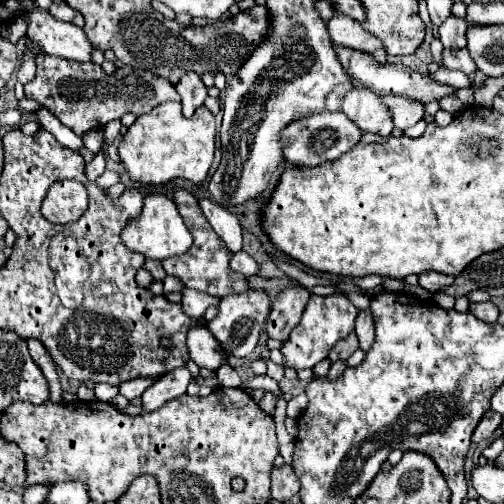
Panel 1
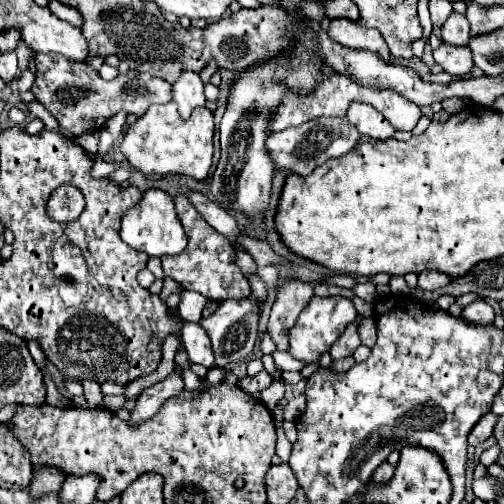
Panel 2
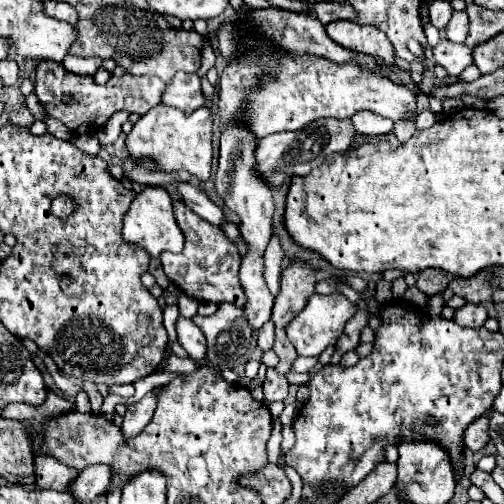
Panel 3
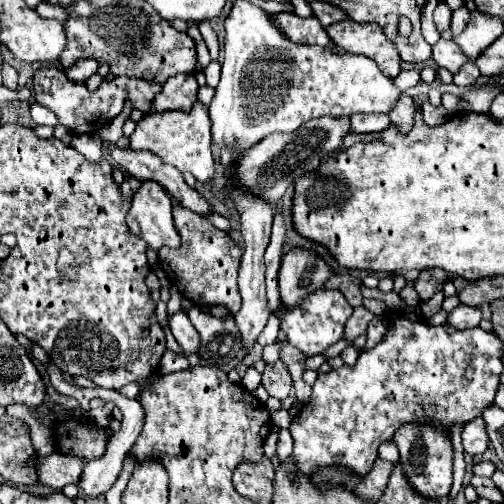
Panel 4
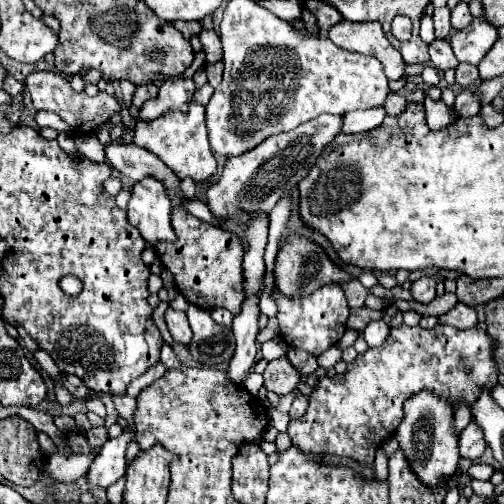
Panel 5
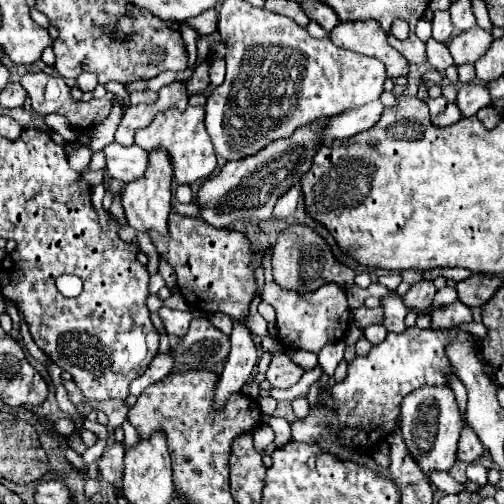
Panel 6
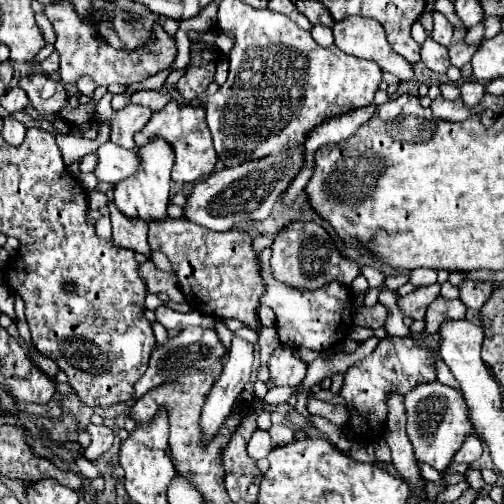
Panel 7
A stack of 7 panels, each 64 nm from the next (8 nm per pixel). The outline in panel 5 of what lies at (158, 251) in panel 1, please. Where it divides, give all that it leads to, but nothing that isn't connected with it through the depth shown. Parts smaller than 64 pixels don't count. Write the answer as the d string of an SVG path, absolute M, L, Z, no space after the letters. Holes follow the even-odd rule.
M142 180L134 184L128 202L128 222L140 230L148 244L174 242L176 234L170 224L170 198L160 180Z

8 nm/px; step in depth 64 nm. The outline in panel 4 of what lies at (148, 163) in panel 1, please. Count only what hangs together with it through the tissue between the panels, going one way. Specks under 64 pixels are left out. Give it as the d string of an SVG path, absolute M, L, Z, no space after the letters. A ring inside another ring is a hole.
M196 102L192 112L154 112L146 114L130 136L132 150L150 150L162 162L172 164L180 172L190 172L198 182L206 182L214 174L214 158L210 152L210 116L202 102Z

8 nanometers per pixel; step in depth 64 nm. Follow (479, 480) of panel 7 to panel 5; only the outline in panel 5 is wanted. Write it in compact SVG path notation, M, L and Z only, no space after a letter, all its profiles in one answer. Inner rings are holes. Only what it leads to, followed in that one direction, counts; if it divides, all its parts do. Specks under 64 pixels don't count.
M472 464L468 470L468 476L478 480L490 480L492 474L494 474L494 468L490 464Z

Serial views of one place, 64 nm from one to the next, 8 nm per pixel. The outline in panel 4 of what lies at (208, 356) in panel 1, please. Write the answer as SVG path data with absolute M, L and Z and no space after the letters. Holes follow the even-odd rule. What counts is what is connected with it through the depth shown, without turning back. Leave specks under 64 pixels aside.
M178 312L174 316L170 316L170 330L176 338L176 342L182 346L184 352L194 354L200 348L200 336L196 332L196 328L192 326L192 322L188 320L186 312Z

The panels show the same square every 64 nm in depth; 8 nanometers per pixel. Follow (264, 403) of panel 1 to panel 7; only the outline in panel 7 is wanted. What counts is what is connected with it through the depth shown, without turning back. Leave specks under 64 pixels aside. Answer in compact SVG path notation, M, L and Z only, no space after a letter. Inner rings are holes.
M278 346L268 362L270 380L276 386L298 386L306 376L306 364L298 360L290 348Z

